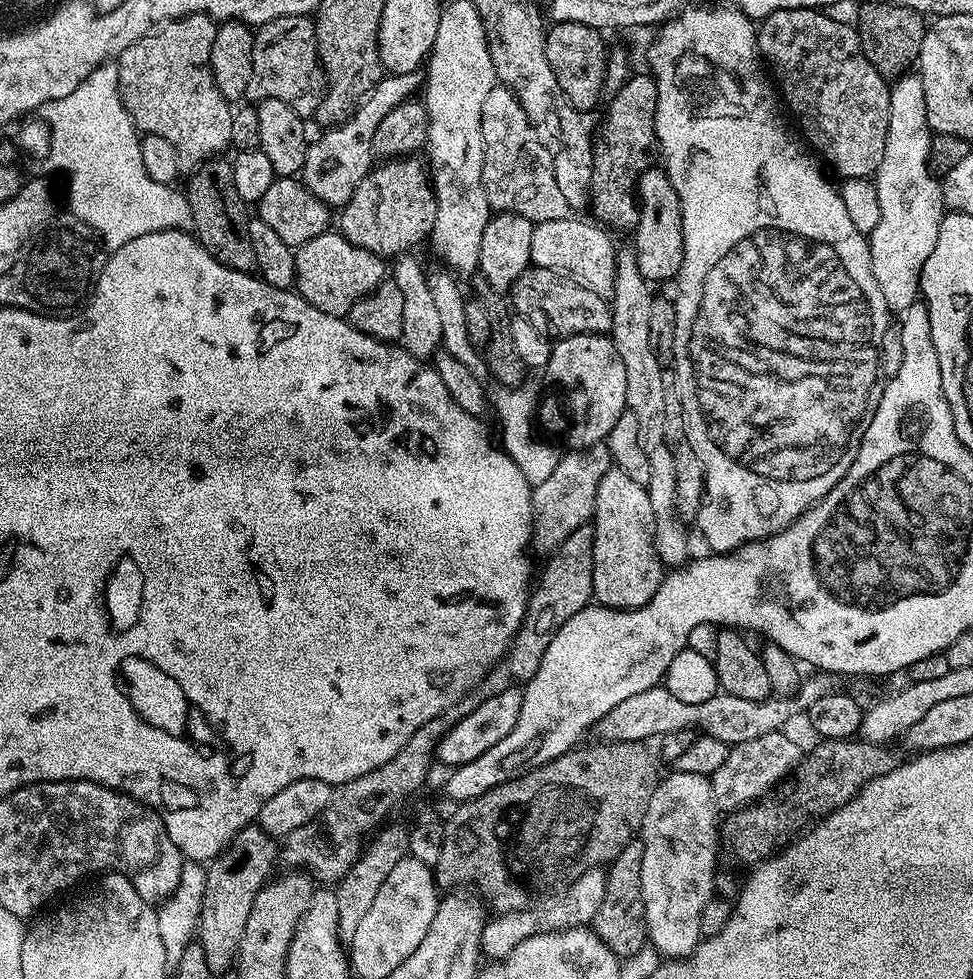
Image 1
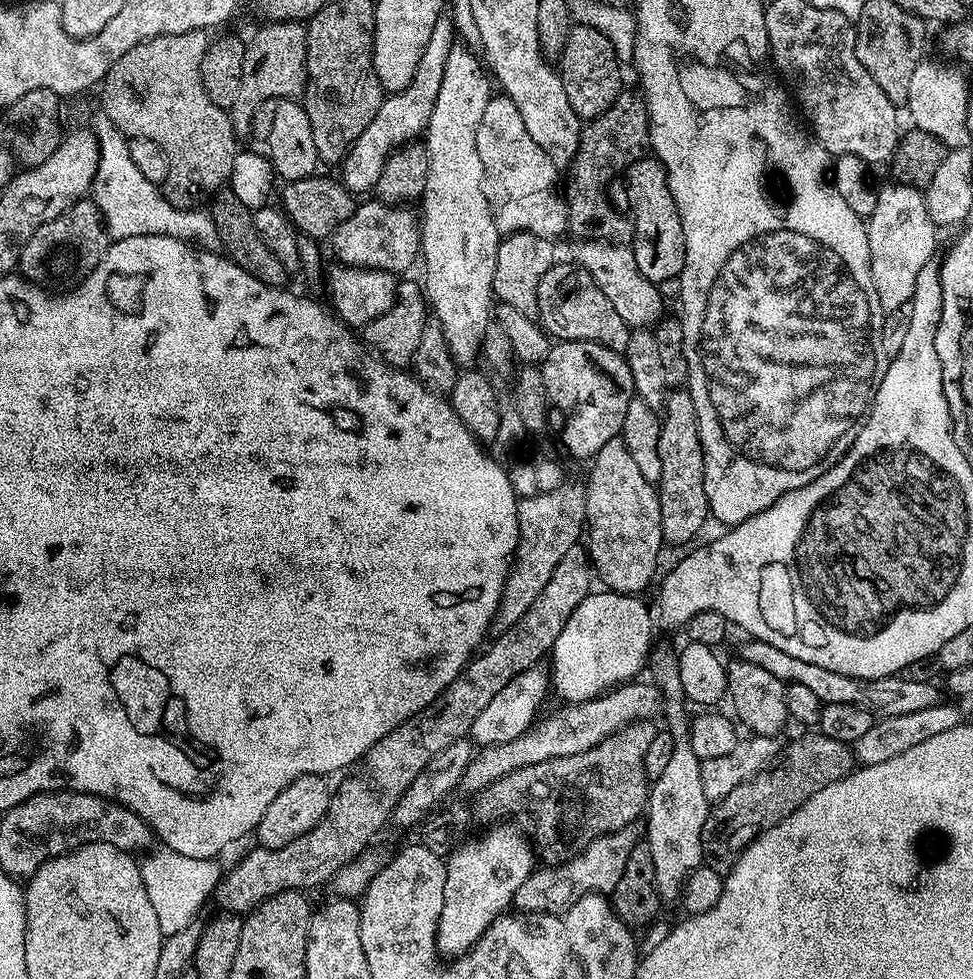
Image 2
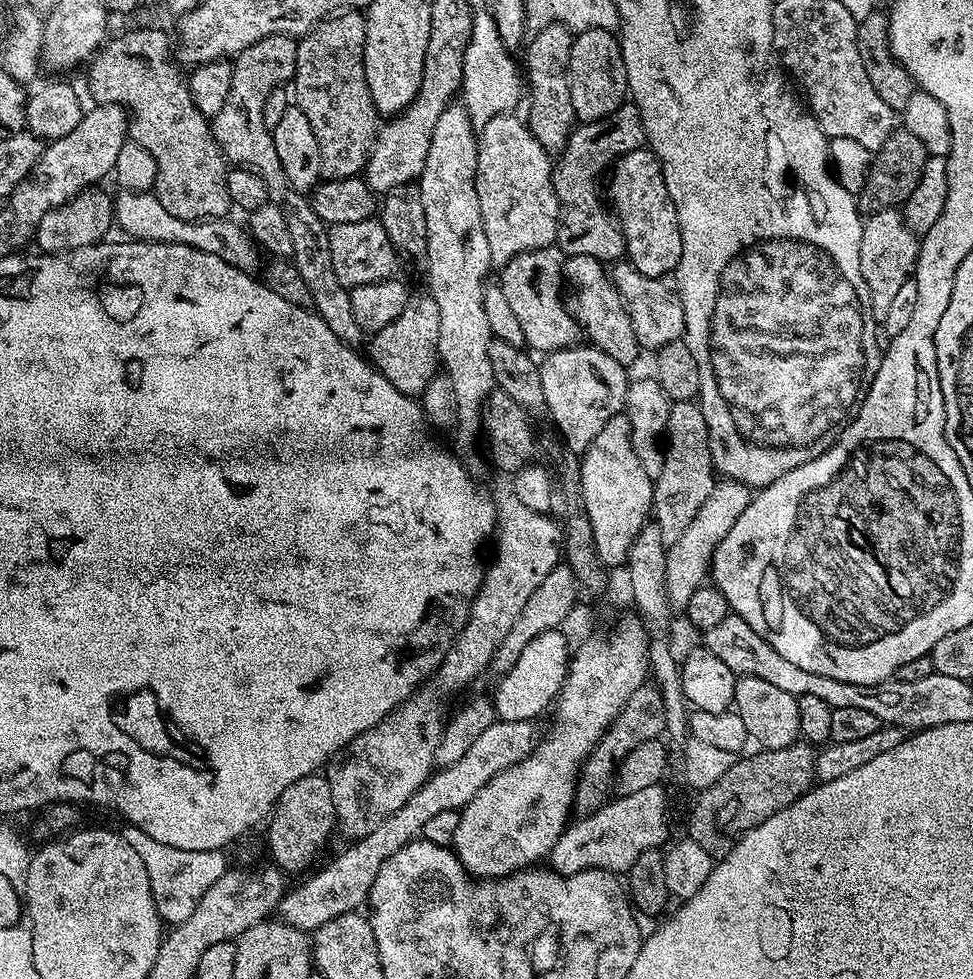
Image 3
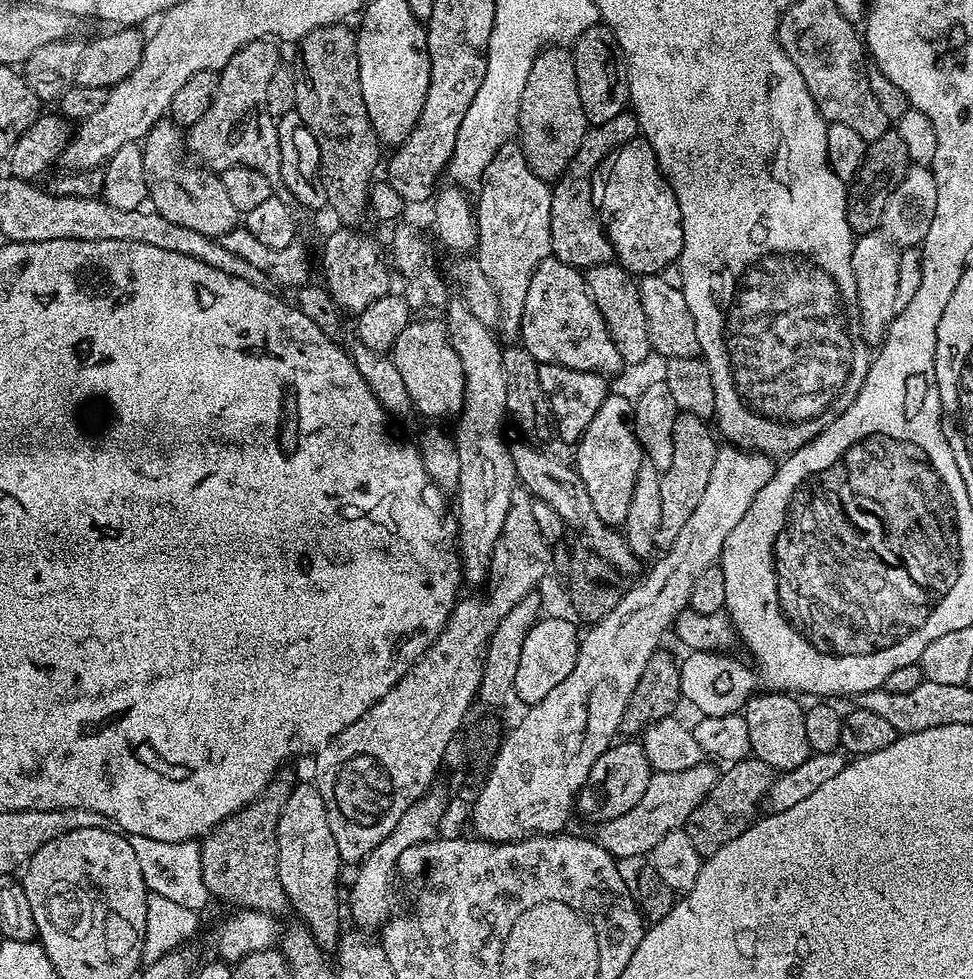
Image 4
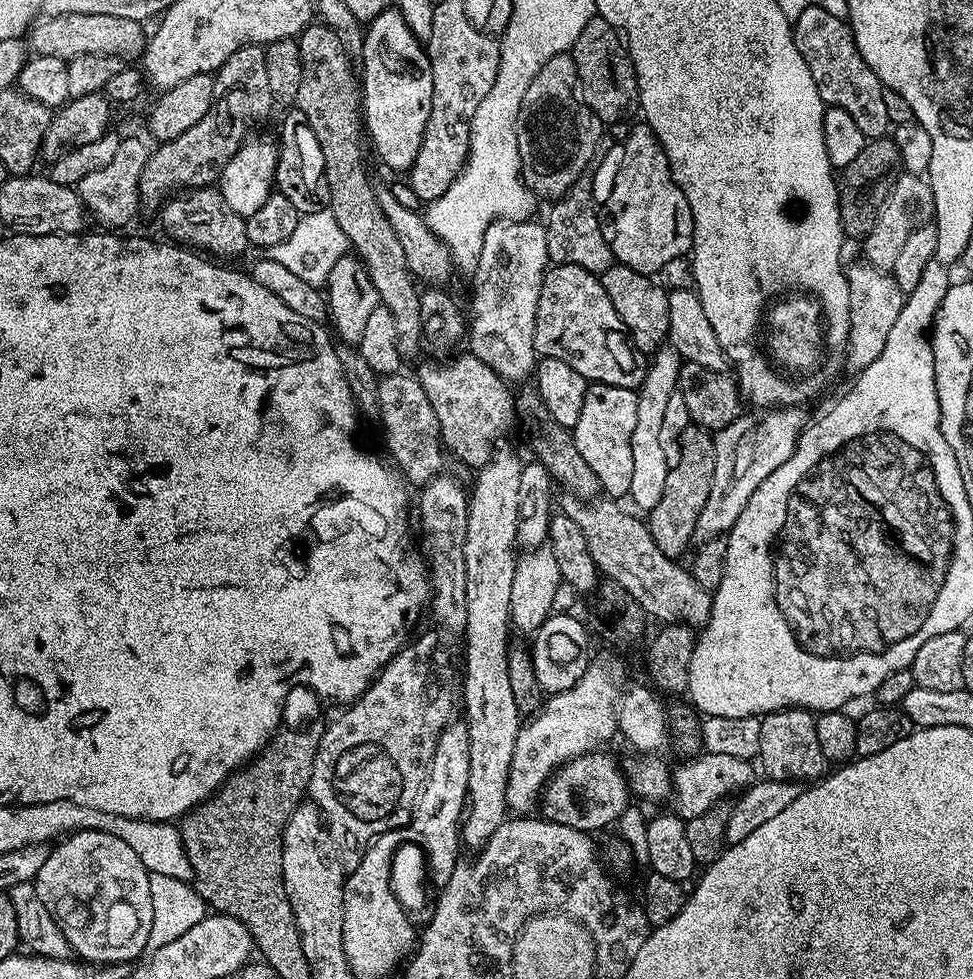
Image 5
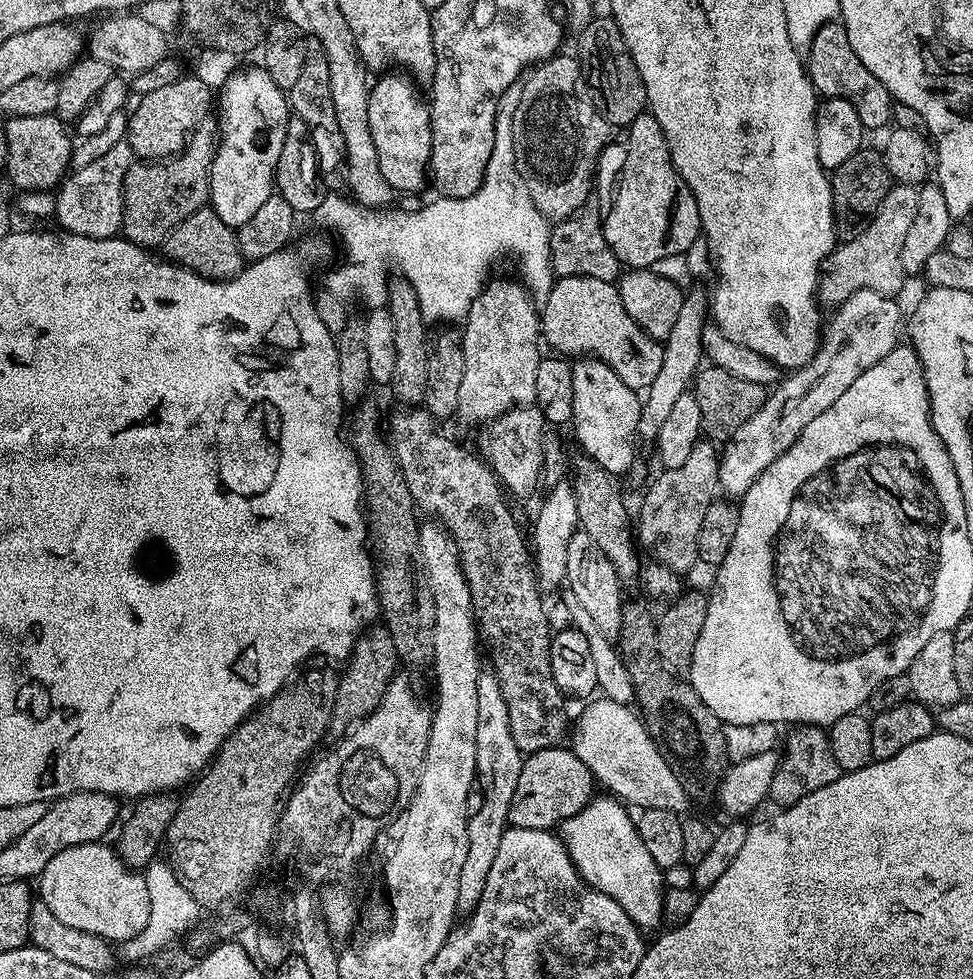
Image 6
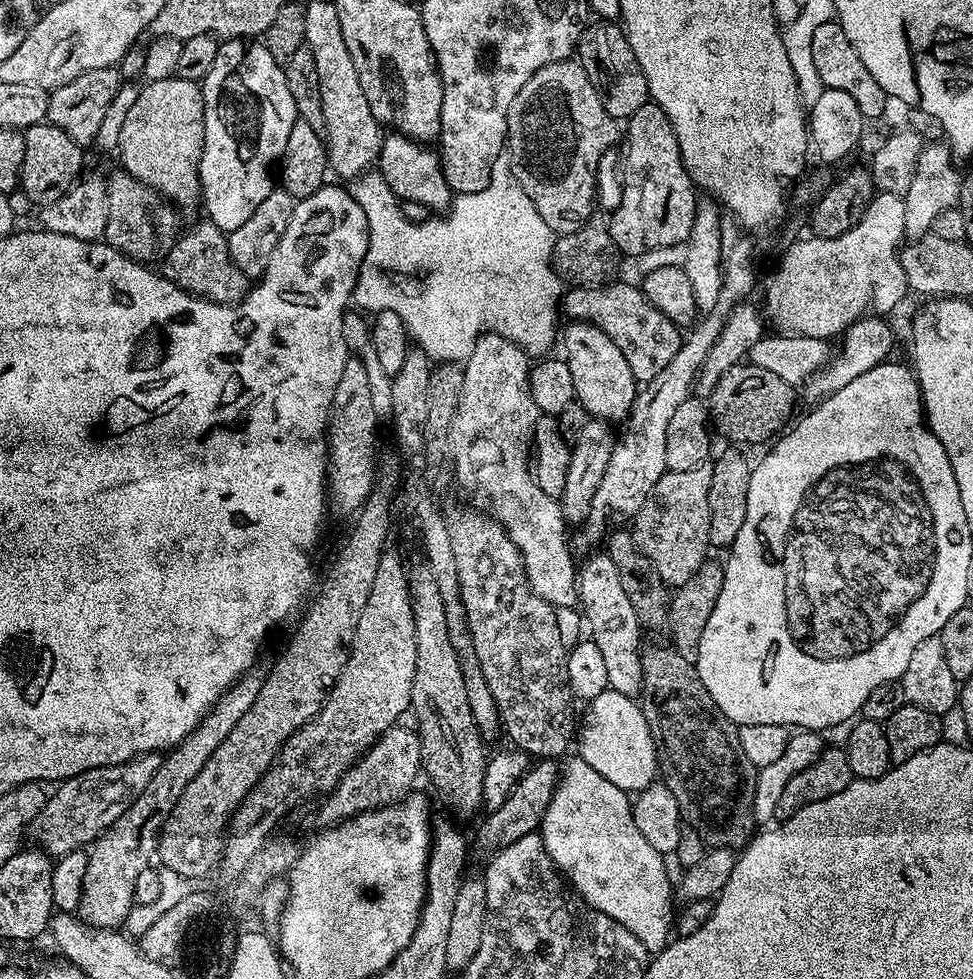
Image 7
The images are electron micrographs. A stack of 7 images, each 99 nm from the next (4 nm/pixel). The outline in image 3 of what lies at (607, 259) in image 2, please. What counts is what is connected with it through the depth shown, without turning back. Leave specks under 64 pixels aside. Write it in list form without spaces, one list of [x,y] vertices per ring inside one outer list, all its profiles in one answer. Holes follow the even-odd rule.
[[[627,262],[613,263],[610,275],[626,306],[626,314],[630,314],[630,326],[634,326],[634,334],[638,334],[641,349],[655,350],[683,337],[684,307],[679,295],[673,289],[671,292],[663,279],[642,274]]]

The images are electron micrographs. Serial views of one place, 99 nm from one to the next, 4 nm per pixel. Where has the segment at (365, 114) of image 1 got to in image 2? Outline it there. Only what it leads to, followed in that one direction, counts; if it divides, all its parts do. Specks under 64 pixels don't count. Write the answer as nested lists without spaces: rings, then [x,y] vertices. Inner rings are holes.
[[[442,18],[438,22],[434,22],[434,30],[430,30],[430,42],[426,42],[426,50],[422,54],[422,58],[418,58],[414,78],[410,78],[410,82],[401,92],[385,95],[384,101],[378,106],[378,114],[374,114],[374,118],[370,118],[370,126],[366,126],[366,130],[362,130],[362,134],[358,134],[358,138],[352,143],[348,153],[344,155],[343,161],[338,168],[338,171],[340,171],[338,176],[345,188],[351,193],[371,193],[378,182],[378,174],[382,174],[382,166],[386,162],[388,155],[395,148],[399,148],[400,145],[415,141],[425,135],[430,122],[430,114],[438,96],[438,89],[442,86],[442,70],[446,70],[446,58],[450,58],[450,50],[454,46],[452,36],[454,37],[454,24],[451,19]]]

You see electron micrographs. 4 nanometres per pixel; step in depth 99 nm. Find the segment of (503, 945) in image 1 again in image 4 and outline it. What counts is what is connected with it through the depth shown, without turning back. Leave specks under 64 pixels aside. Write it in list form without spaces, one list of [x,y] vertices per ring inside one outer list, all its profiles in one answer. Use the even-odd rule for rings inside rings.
[[[712,762],[690,766],[690,770],[681,772],[653,772],[650,786],[646,786],[646,794],[642,794],[642,799],[632,809],[626,810],[626,814],[621,814],[610,822],[595,825],[596,843],[617,858],[647,857],[654,850],[654,846],[658,846],[658,842],[666,838],[666,834],[683,829],[687,825],[690,814],[694,814],[702,798],[706,798],[706,794],[714,786],[717,775],[717,765]]]

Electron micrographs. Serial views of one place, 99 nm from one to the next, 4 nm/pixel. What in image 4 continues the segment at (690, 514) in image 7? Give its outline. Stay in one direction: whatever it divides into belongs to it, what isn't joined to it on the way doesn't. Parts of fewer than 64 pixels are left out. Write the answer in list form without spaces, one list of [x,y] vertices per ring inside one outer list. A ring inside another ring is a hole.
[[[689,412],[679,413],[674,418],[674,455],[670,461],[670,470],[666,470],[660,477],[662,526],[658,526],[656,542],[661,549],[668,548],[670,542],[678,538],[682,525],[690,518],[690,513],[698,507],[698,502],[702,502],[702,494],[706,491],[718,447],[717,437],[710,424],[708,429],[708,424],[709,421],[705,417]]]

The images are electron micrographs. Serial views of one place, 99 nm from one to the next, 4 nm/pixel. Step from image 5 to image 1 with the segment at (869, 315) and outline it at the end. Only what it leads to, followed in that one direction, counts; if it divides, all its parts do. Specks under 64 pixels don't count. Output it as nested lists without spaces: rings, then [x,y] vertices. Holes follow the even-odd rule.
[[[919,75],[899,77],[890,88],[886,150],[882,150],[882,162],[874,177],[880,217],[868,236],[870,266],[878,281],[878,290],[882,290],[882,298],[886,298],[886,306],[892,314],[907,313],[915,300],[917,303],[922,266],[926,258],[930,258],[934,242],[938,242],[940,221],[946,215],[944,189],[930,167],[933,135],[926,118],[926,94]]]

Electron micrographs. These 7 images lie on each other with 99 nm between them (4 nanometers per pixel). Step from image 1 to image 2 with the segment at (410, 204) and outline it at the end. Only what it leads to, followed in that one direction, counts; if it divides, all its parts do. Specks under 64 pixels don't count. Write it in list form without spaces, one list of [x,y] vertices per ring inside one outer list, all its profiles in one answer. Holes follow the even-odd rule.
[[[368,198],[362,204],[357,203],[350,218],[337,226],[330,236],[332,248],[336,251],[336,260],[355,268],[373,268],[397,274],[417,263],[421,255],[420,226],[421,221],[411,212],[411,207],[398,204],[384,204],[383,201]]]

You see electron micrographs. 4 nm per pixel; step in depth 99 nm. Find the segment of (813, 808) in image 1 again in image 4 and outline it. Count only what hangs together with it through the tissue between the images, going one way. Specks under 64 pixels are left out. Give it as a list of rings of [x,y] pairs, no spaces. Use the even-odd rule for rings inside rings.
[[[755,758],[727,765],[717,775],[706,798],[702,798],[702,802],[688,819],[686,830],[690,834],[690,842],[694,842],[694,850],[698,850],[702,858],[707,858],[722,850],[726,842],[738,838],[738,834],[746,831],[757,819],[756,811],[761,811],[762,798],[770,790],[773,779],[772,768],[766,766],[766,762]]]

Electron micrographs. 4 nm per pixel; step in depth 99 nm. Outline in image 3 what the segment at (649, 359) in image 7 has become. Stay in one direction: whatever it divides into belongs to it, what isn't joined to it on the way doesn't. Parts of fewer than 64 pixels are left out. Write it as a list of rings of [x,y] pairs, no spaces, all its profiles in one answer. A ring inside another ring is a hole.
[[[539,248],[510,258],[499,269],[498,283],[502,294],[506,294],[509,305],[514,309],[518,323],[522,325],[525,345],[533,353],[547,354],[557,352],[559,348],[571,348],[579,341],[576,339],[581,339],[580,326],[569,305],[560,301],[560,284],[562,288],[565,283],[565,259],[560,248]]]

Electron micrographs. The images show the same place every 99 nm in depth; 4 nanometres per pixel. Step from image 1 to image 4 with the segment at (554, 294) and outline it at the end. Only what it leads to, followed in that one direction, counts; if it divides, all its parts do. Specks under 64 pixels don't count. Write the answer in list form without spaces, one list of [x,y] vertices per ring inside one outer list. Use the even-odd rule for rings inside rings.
[[[613,262],[594,266],[584,272],[584,283],[588,285],[588,293],[598,306],[606,326],[610,330],[610,338],[618,348],[618,354],[624,359],[625,365],[640,364],[650,356],[650,334],[646,330],[646,314],[642,310],[639,283],[633,273],[621,268],[619,263]]]

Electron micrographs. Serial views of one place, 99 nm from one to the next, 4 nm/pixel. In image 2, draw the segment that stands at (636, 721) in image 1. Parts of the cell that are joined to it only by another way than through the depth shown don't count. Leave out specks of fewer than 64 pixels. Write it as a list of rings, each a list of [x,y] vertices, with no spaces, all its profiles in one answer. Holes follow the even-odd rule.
[[[640,682],[621,684],[592,700],[583,700],[580,704],[567,703],[560,706],[564,708],[558,709],[549,720],[540,720],[513,741],[481,747],[466,766],[462,781],[463,790],[478,794],[482,789],[489,788],[495,780],[514,770],[531,764],[541,764],[550,758],[582,754],[617,732],[619,728],[625,728],[638,720],[652,720],[656,707],[661,707],[662,704],[660,690],[651,682],[636,683]]]

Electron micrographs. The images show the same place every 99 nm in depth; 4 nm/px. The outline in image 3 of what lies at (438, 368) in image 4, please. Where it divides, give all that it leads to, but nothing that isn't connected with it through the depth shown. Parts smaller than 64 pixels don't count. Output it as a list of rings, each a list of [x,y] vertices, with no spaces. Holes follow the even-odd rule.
[[[430,294],[424,296],[409,295],[406,306],[402,306],[402,314],[390,322],[390,326],[382,326],[382,330],[371,333],[367,341],[366,356],[374,365],[376,371],[382,373],[391,384],[402,394],[416,398],[423,393],[424,388],[438,372],[438,353],[436,351],[436,327],[438,326],[438,302]]]

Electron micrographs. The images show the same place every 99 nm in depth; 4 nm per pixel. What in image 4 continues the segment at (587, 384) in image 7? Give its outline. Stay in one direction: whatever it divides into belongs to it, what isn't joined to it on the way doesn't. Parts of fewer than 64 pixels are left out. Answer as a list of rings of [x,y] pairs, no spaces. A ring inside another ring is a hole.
[[[616,394],[608,395],[602,406],[598,406],[598,414],[594,414],[590,426],[586,426],[586,434],[582,434],[574,451],[576,473],[586,482],[586,492],[590,494],[590,502],[594,502],[598,518],[602,518],[604,524],[623,525],[630,498],[634,498],[638,470],[646,463],[644,449],[636,437],[633,401]]]

